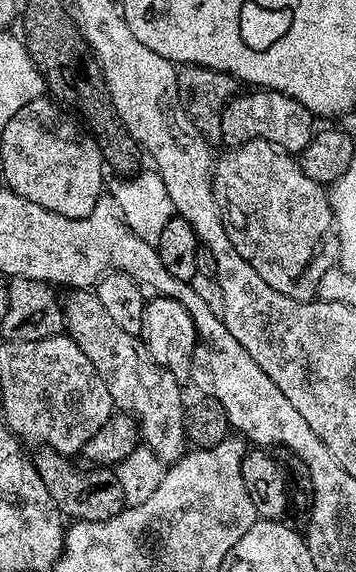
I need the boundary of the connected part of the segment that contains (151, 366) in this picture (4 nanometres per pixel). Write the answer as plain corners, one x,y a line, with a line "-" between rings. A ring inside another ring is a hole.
75,288
63,302
65,330
71,339
89,356
89,364
97,368
116,411
130,414
139,423
139,432
146,449
152,450
164,462
170,464
183,457
188,449
187,433
183,427
185,401
184,387
161,364
149,356
147,347
136,335
125,332
105,312
101,300
90,289

